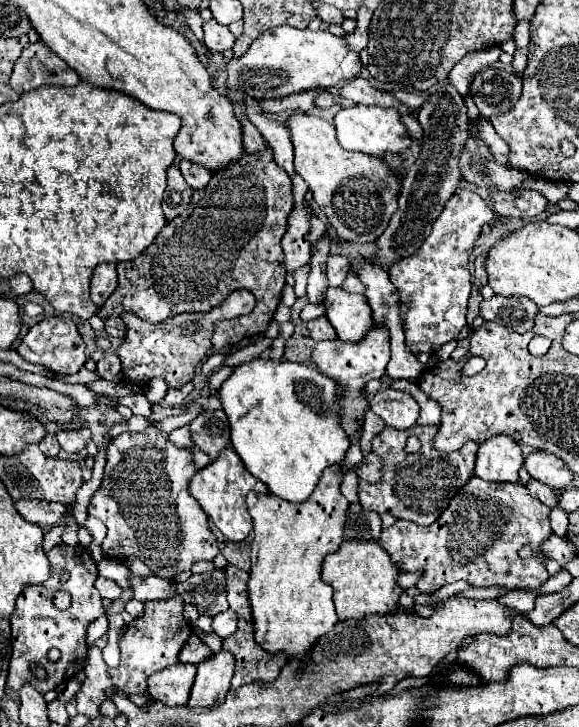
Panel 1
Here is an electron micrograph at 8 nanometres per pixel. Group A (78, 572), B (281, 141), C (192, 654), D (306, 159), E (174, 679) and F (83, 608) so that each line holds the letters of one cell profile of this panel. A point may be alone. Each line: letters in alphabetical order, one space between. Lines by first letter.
A F
B
C
D
E

